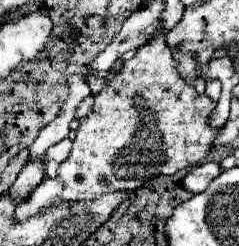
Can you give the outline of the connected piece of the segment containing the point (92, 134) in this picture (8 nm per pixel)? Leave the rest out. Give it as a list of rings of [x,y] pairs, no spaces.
[[[160,34],[150,44],[138,48],[136,56],[126,60],[120,74],[106,80],[104,88],[94,96],[94,106],[86,118],[80,120],[76,138],[72,140],[72,150],[66,162],[60,164],[58,176],[54,180],[44,180],[26,202],[16,208],[16,218],[24,220],[40,210],[52,206],[54,198],[62,200],[92,200],[104,192],[116,190],[136,190],[148,180],[160,174],[176,174],[182,168],[200,164],[208,152],[210,144],[220,130],[208,126],[208,116],[214,110],[216,102],[206,94],[198,94],[192,84],[188,84],[180,74],[176,60],[166,44],[166,36]]]

